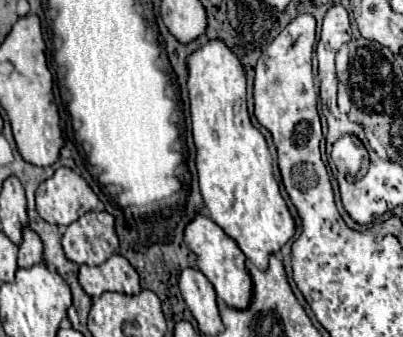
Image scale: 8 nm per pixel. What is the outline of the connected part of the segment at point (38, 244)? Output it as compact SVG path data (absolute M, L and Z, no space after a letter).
M26 229L24 231L24 241L22 241L20 249L18 249L18 267L20 269L30 269L30 267L34 267L34 265L38 265L42 261L44 261L42 241L34 231Z

